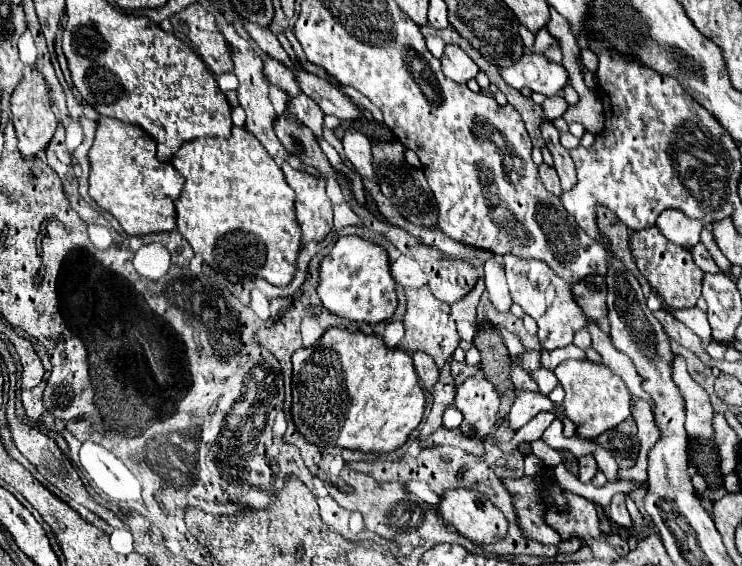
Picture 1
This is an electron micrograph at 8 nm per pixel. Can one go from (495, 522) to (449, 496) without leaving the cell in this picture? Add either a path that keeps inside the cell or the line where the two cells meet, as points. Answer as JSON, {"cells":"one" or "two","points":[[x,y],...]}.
{"cells":"one","points":[[486,519]]}

